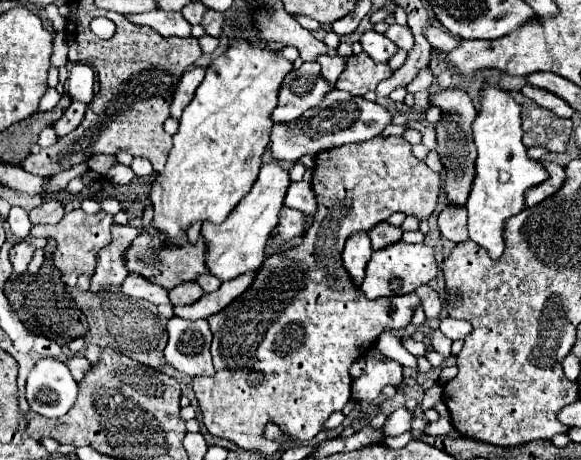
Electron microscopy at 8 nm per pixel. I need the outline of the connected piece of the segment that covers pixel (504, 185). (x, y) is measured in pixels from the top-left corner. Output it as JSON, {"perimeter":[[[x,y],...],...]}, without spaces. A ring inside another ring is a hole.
{"perimeter":[[[485,85],[481,91],[481,111],[473,121],[473,143],[477,147],[475,179],[467,199],[469,239],[485,247],[491,259],[503,253],[503,221],[523,209],[525,191],[547,179],[547,171],[539,161],[527,157],[527,147],[521,143],[521,107],[509,93],[495,85]]]}

